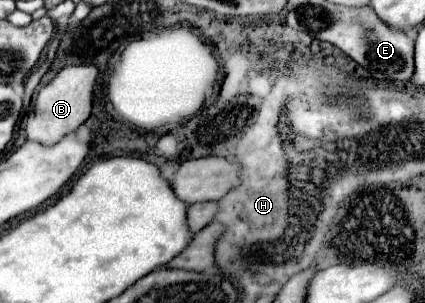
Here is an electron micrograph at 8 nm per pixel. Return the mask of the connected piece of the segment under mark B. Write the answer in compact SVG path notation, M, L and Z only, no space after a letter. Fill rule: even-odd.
M70 65L64 67L46 87L42 87L38 91L32 111L26 115L26 141L54 145L62 137L74 133L90 117L96 73L98 69L94 65Z

